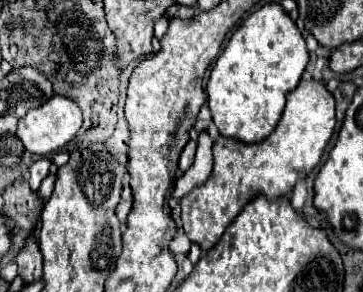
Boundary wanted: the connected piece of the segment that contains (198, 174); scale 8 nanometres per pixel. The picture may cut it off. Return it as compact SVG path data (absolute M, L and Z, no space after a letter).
M202 132L198 138L198 150L196 150L196 158L192 162L192 166L184 172L182 178L178 178L174 182L172 188L172 196L176 200L180 200L182 196L186 196L194 186L200 186L206 182L206 178L212 172L212 138L208 136L208 132Z

